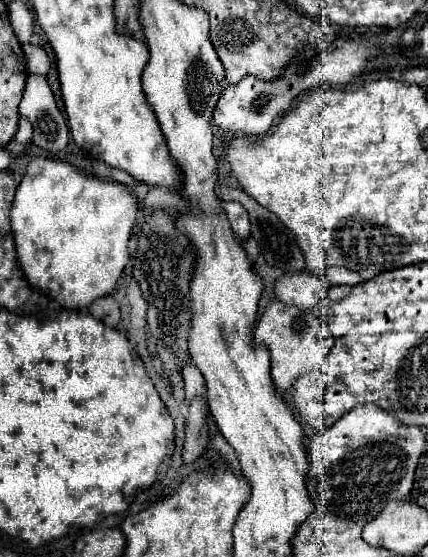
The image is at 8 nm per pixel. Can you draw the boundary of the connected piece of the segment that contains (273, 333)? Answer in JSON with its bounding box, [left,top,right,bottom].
[253,298,333,390]

